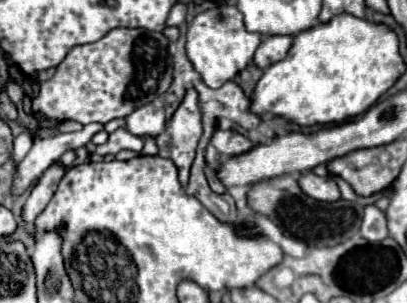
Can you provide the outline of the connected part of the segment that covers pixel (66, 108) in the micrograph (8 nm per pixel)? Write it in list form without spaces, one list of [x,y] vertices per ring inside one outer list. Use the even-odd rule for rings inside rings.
[[[113,29],[103,39],[87,45],[73,47],[67,57],[57,65],[55,75],[49,81],[41,83],[39,95],[33,99],[33,115],[41,115],[49,121],[79,121],[83,125],[99,121],[107,123],[115,117],[127,117],[133,109],[151,103],[155,97],[163,95],[171,85],[173,61],[167,53],[167,37],[163,33],[147,31],[147,29]]]

